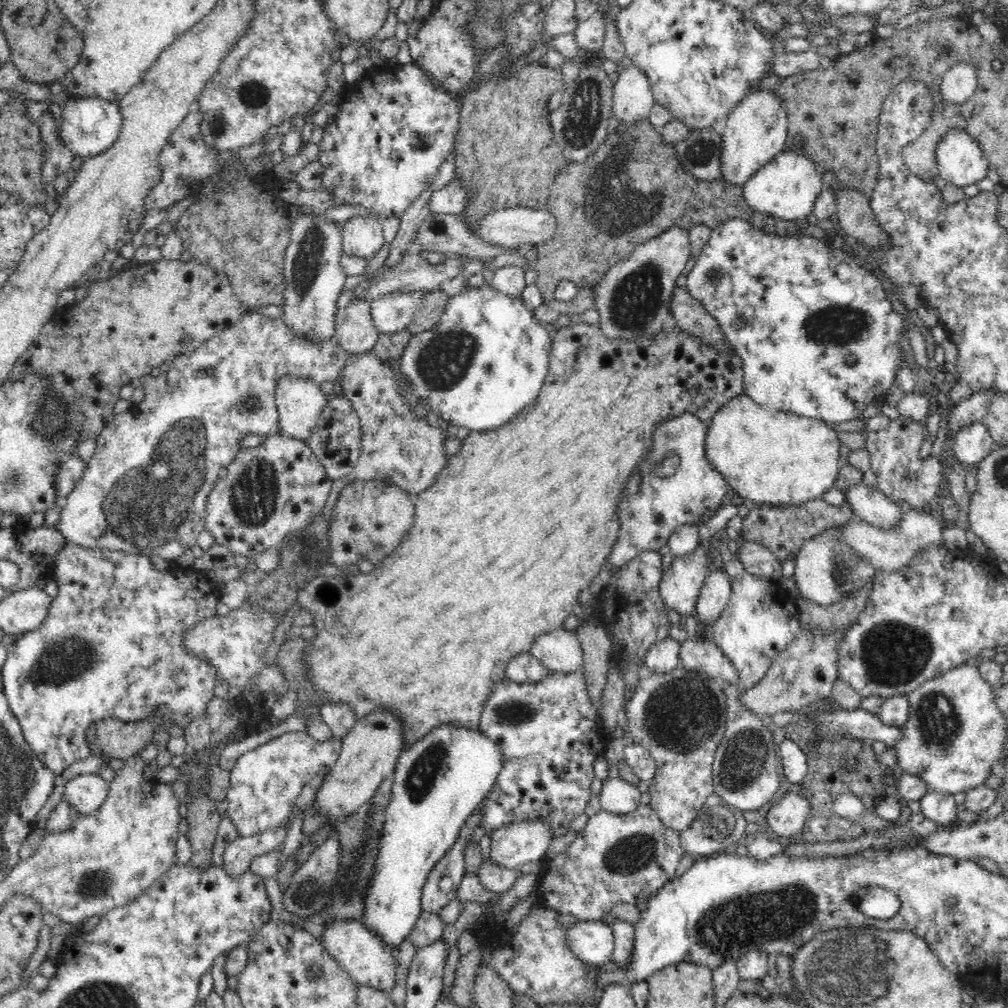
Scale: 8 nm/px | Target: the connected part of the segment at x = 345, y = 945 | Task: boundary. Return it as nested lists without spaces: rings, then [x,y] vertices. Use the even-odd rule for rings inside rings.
[[[328,920],[324,926],[321,943],[354,982],[382,990],[386,996],[390,997],[390,992],[396,986],[395,950],[388,943],[384,943],[380,935],[376,935],[376,932],[366,927],[364,921]]]

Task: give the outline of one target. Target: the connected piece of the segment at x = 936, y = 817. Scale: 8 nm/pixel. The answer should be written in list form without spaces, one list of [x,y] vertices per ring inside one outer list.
[[[929,791],[919,802],[924,815],[938,825],[952,823],[960,811],[955,795],[942,791]]]

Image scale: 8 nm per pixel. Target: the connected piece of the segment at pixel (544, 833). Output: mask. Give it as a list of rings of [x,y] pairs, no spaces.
[[[532,819],[527,821],[518,821],[517,823],[510,823],[502,828],[497,828],[492,832],[491,836],[491,852],[490,860],[498,865],[502,865],[510,870],[522,866],[527,862],[542,861],[545,859],[545,854],[552,844],[552,831],[550,825],[542,819]]]

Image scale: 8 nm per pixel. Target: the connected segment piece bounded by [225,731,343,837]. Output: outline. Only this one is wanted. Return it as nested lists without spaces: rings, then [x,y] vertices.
[[[304,731],[282,734],[254,750],[244,752],[229,771],[230,785],[225,797],[228,799],[227,814],[238,829],[238,836],[252,836],[287,825],[304,786],[324,768],[334,766],[342,746],[343,742],[338,738],[319,742]]]

